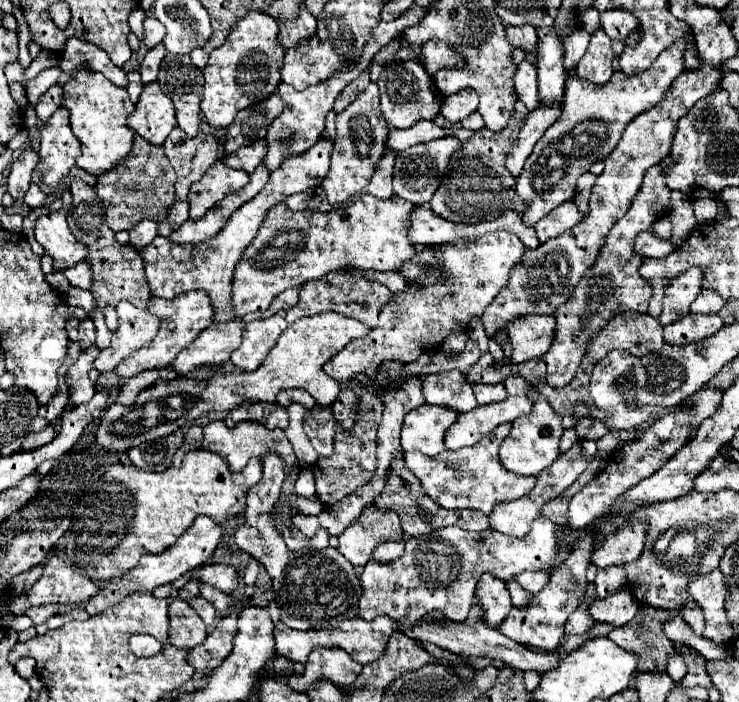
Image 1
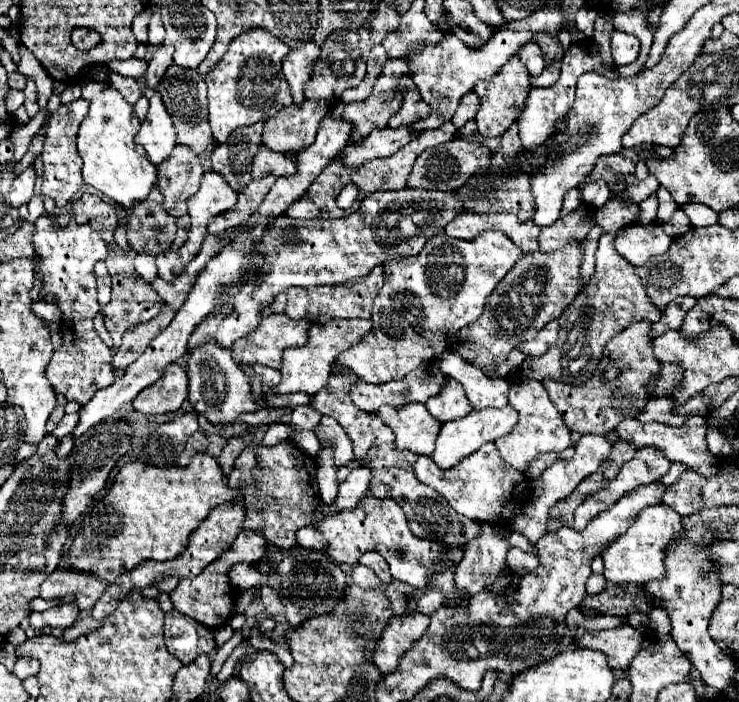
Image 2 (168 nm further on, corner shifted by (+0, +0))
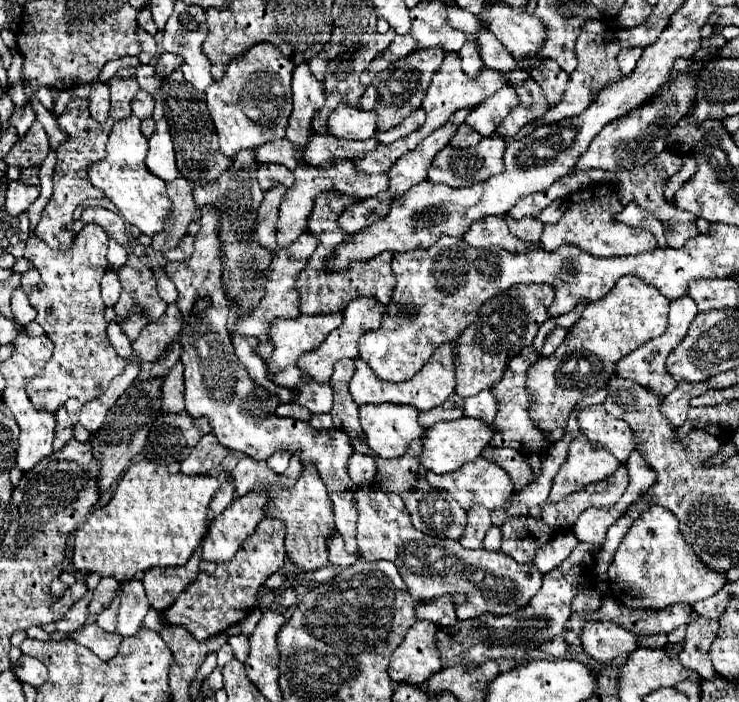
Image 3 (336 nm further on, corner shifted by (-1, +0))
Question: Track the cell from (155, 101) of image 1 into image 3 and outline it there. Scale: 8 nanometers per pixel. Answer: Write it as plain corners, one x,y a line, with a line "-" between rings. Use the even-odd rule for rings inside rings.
165,119
157,121
157,129
149,139
149,153
147,153
145,165
153,175
157,175
163,181
171,181
179,177
179,171
175,165
175,151
169,135
169,125

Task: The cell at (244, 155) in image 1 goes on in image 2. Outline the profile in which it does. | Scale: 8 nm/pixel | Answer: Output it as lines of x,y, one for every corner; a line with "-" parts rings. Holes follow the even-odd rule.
260,145
258,149
258,155
254,157
254,163
252,163
252,177
254,179
262,179
266,175
292,175
296,171
296,165
294,161
280,153
280,151
270,151
266,149
266,145

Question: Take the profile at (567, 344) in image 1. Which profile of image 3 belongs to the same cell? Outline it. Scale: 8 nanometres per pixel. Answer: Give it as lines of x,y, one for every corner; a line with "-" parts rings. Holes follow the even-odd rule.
625,275
607,297
589,303
583,309
581,319
569,331
567,341
551,357
541,357
527,369
527,391
533,397
529,415
535,427
547,435
549,443
561,441
573,405
605,387
615,373
615,365
625,355
663,335
667,329
667,311
669,299
665,295
647,285
643,279

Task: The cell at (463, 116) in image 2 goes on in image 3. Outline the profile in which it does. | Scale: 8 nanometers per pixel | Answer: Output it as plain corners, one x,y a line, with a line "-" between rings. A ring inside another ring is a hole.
505,85
491,99
485,99
483,103
479,103
479,107
475,107
467,115
465,123
471,125
481,137
491,137
495,133
495,127
499,127
499,123
517,105
519,105
519,97
515,95
515,89

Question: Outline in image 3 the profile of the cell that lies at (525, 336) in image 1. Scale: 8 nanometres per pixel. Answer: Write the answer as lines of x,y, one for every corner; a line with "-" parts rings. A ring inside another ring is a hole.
555,327
555,331
545,339
545,345
543,345
543,349
541,349
541,355
543,355
543,357
553,355
553,353
557,351
557,347
563,343
563,339
567,339
567,329

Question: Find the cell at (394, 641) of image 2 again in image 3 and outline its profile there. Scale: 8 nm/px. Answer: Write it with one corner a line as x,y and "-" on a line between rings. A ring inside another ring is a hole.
417,621
403,643
391,655
389,677
395,683
409,681
413,685
423,685
431,675
441,671
441,653
435,641
437,627
433,623

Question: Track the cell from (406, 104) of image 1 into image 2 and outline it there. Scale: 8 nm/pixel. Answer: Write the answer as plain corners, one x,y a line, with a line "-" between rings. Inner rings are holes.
402,75
402,79
398,79
398,91
402,91
402,107
394,117
390,117
388,127
410,125
430,115
430,105
424,103
424,99
418,95
418,89
414,87
410,75

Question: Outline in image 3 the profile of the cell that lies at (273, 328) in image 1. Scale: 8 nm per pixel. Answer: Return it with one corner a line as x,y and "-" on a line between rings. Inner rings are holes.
343,313
323,315
299,315
297,319
277,319
271,325
269,339
273,341
273,357
267,363
271,373
281,373
287,365
295,365
297,359
317,349
323,339
341,325

